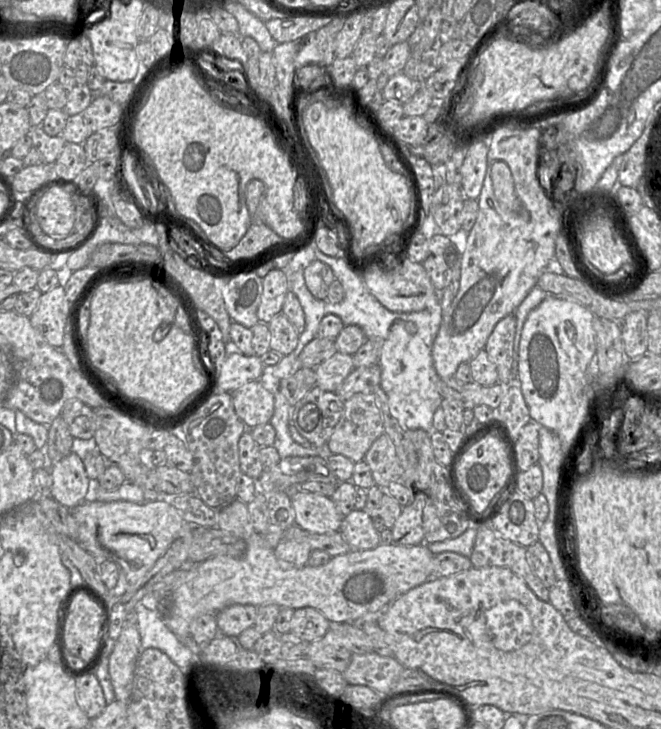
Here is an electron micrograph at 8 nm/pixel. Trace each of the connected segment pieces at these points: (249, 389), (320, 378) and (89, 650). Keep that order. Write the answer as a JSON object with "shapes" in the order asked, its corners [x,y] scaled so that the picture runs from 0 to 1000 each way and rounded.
{"shapes":[[[[381,523],[349,539],[354,564],[375,588],[408,579],[415,543],[393,523]]],[[[510,481],[477,506],[480,529],[507,539],[536,505],[533,488]]],[[[116,815],[97,844],[94,867],[98,888],[126,904],[147,907],[156,897],[163,872],[165,842],[141,815]]]]}

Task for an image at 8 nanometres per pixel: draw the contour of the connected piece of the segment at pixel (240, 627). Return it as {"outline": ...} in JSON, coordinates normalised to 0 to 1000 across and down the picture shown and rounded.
{"outline":[[[352,829],[327,842],[331,868],[360,874],[369,864],[384,857],[389,833]]]}

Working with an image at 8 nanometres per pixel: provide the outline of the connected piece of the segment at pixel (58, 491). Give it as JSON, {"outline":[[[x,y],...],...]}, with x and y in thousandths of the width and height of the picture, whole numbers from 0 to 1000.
{"outline":[[[107,620],[92,628],[74,646],[79,663],[73,678],[89,690],[110,697],[138,680],[139,658],[116,621]]]}

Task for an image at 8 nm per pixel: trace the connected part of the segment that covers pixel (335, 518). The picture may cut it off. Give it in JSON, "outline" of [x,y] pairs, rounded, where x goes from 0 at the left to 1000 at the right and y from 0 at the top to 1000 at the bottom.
{"outline":[[[452,674],[442,683],[446,720],[480,733],[510,730],[519,706],[501,682],[467,674]]]}

